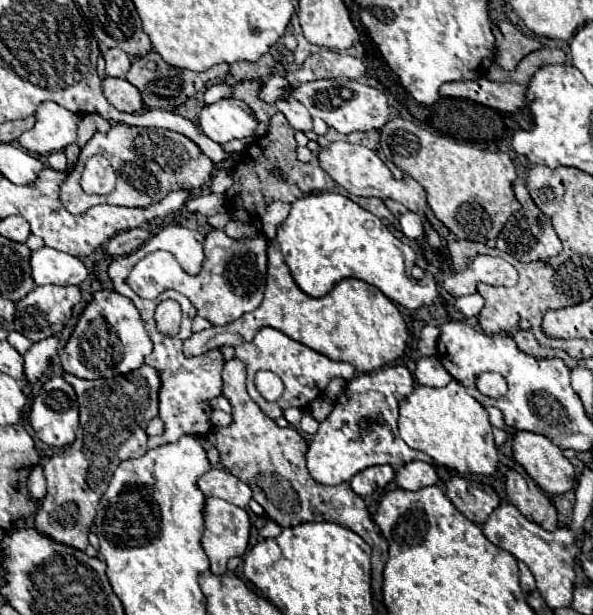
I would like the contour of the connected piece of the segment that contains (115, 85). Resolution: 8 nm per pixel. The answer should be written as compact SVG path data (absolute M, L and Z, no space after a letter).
M114 77L102 79L102 93L118 111L138 113L142 109L142 97L138 89L130 85L126 79L114 79Z

